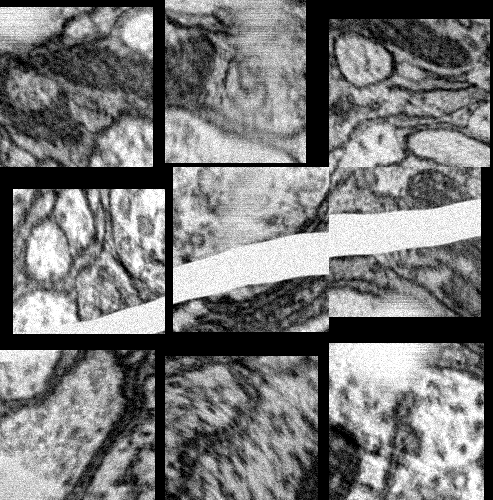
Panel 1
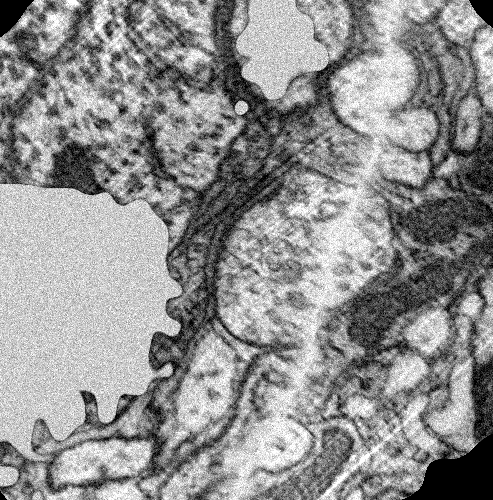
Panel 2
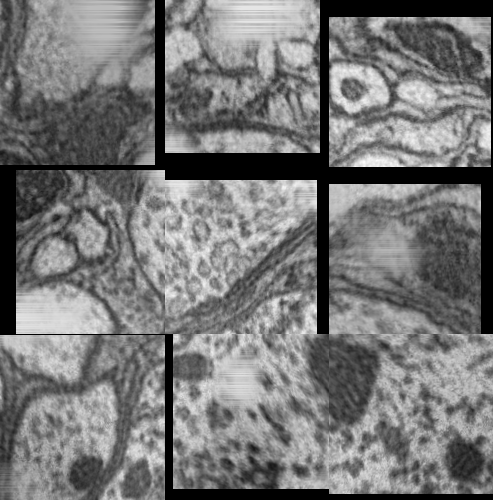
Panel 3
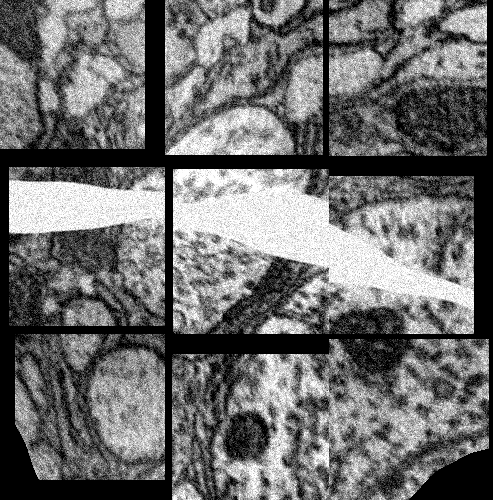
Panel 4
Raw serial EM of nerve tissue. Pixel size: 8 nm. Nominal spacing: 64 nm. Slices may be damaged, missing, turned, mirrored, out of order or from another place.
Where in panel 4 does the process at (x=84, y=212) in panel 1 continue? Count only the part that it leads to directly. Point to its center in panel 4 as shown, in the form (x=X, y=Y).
(x=91, y=315)

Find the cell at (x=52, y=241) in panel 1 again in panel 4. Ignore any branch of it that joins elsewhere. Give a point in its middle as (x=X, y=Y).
(x=82, y=341)

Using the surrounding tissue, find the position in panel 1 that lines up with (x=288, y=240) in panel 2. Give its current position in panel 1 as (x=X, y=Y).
(x=200, y=234)

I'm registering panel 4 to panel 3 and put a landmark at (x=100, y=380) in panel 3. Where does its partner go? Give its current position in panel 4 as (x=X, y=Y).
(x=178, y=473)

